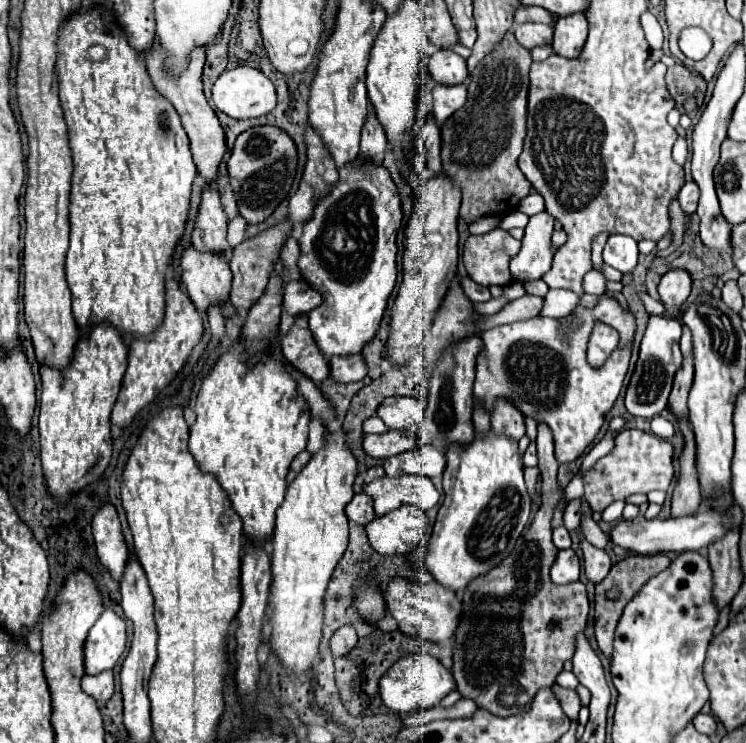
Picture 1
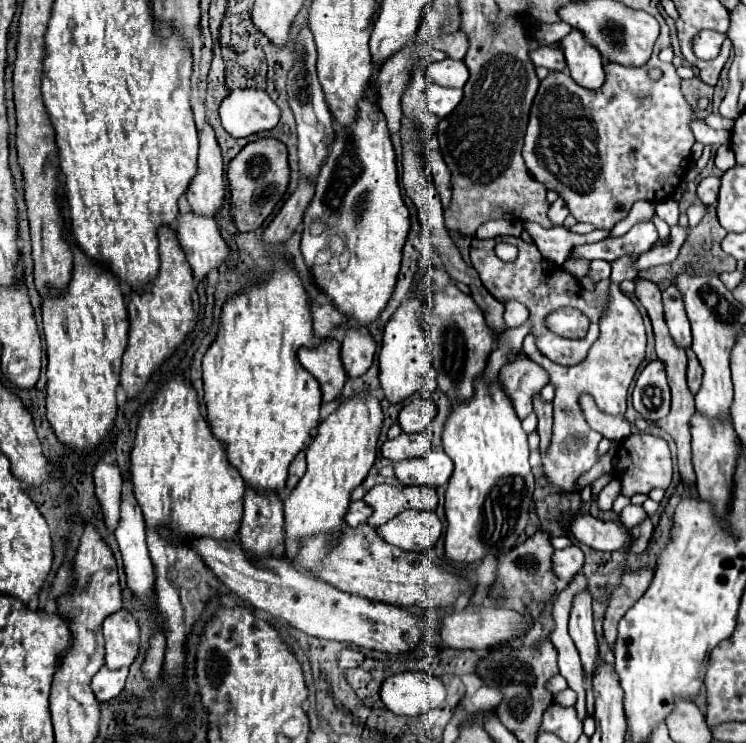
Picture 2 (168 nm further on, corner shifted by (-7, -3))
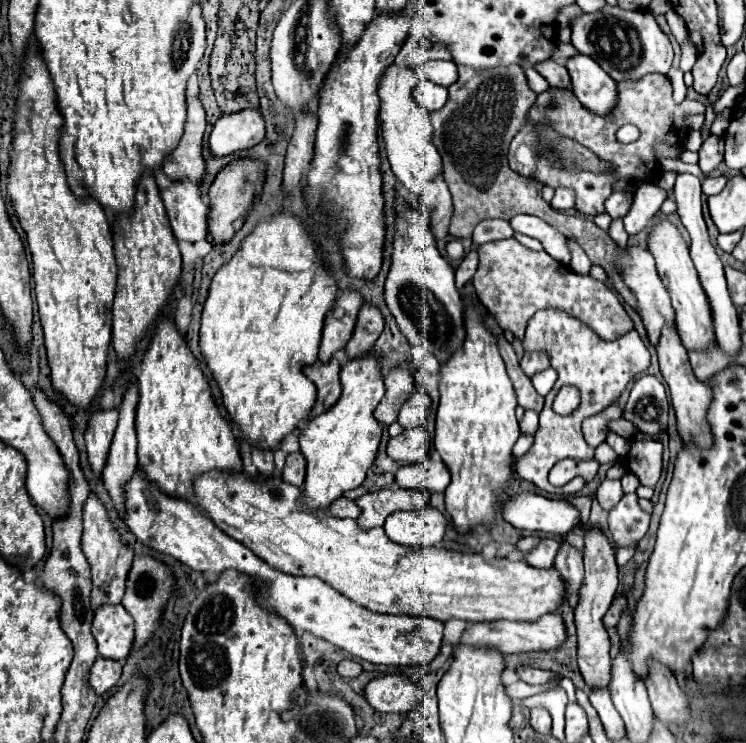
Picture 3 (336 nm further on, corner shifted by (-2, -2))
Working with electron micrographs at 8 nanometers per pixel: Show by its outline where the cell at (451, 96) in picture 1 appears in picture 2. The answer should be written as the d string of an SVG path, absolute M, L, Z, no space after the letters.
M433 81L427 83L427 89L425 89L425 97L427 97L427 103L429 103L429 109L437 115L437 117L445 117L449 115L457 103L461 101L463 97L463 91L461 89L451 89L451 87L441 87L441 85L433 85Z

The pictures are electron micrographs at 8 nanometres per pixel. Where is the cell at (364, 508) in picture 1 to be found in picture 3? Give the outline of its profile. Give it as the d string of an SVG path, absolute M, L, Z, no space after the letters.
M344 496L334 500L328 510L332 512L332 516L338 516L338 518L358 518L360 516L360 508L352 500L348 500Z

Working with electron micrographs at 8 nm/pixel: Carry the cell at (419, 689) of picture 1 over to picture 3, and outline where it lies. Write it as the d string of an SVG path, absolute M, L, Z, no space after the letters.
M386 674L370 680L364 688L364 696L378 712L404 714L422 702L424 692L402 674Z

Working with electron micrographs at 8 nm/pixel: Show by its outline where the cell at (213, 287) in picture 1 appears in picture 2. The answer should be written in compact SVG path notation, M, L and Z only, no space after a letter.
M191 211L179 213L177 237L195 277L199 279L207 277L211 269L219 267L229 257L229 247L213 217L201 217Z

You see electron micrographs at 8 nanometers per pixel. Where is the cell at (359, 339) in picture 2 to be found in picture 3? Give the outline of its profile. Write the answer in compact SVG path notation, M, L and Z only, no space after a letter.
M362 304L360 312L358 312L356 328L352 332L352 338L348 340L348 344L344 348L348 354L348 360L360 358L364 352L368 352L374 346L374 342L378 340L382 328L384 328L382 314L374 306Z

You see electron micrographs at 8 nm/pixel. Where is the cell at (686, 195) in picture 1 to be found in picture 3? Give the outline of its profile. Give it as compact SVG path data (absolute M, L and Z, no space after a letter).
M708 176L704 182L702 182L702 192L706 196L712 196L712 194L718 194L726 184L726 178L724 176Z

